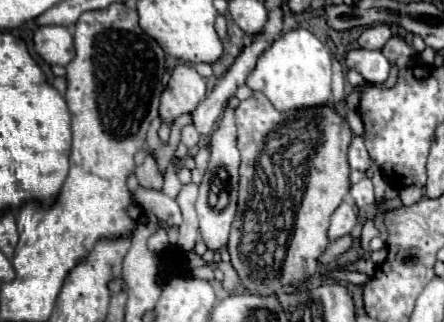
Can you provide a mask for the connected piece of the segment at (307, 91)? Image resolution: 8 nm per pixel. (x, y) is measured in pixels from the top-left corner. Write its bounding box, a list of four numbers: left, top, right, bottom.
[246,28,332,110]

